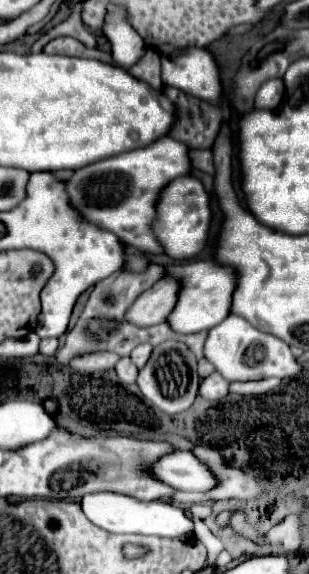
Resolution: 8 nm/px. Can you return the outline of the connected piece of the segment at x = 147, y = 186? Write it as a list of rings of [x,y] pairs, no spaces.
[[[165,136],[145,148],[131,150],[75,170],[73,178],[67,180],[67,192],[71,204],[93,224],[111,230],[119,240],[129,242],[145,252],[163,254],[163,246],[153,232],[157,218],[157,196],[169,182],[177,180],[179,176],[187,176],[189,172],[191,158],[187,144]]]

